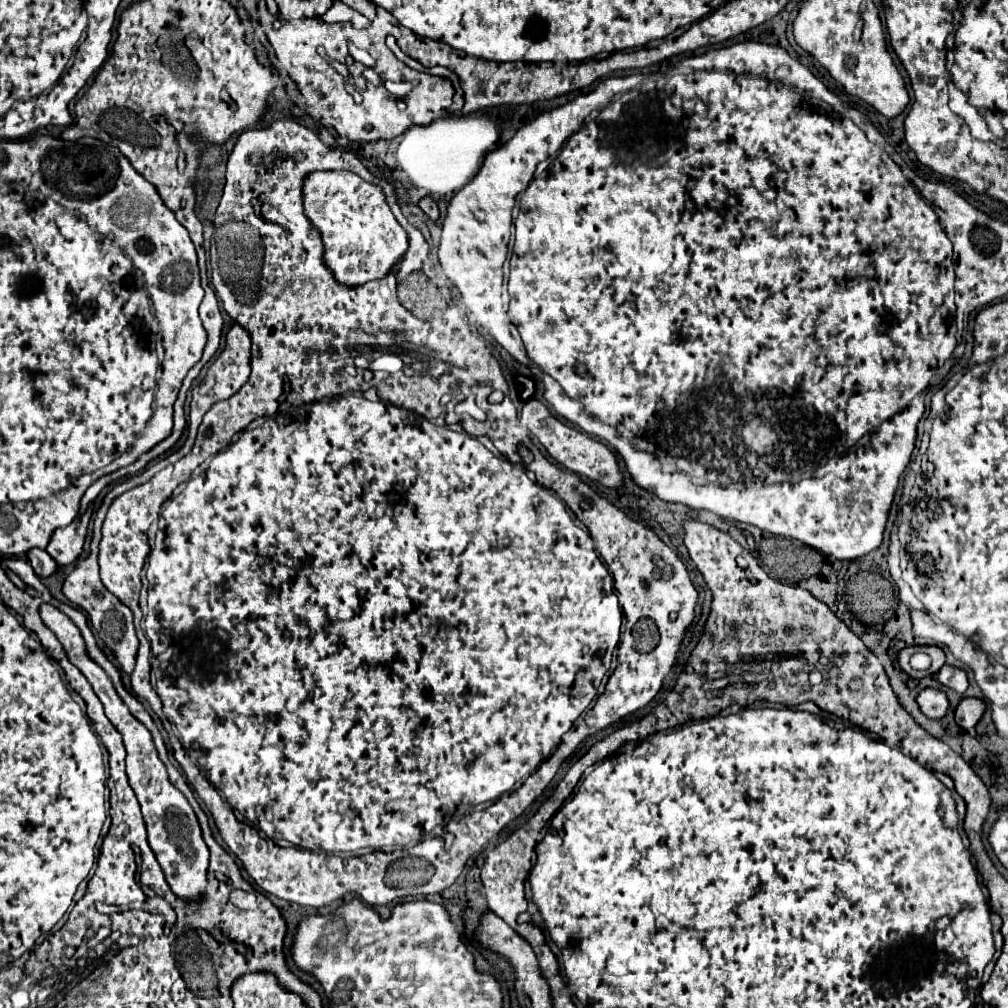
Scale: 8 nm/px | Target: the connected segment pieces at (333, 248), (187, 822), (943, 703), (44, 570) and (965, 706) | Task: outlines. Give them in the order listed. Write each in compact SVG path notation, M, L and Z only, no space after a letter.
M312 171L302 183L302 205L324 245L324 265L346 287L384 279L408 249L408 233L392 215L384 191L352 171Z
M48 603L40 605L40 617L44 621L44 625L58 637L58 641L64 645L66 655L70 659L72 665L76 665L82 675L88 679L88 683L92 685L94 693L98 695L98 699L104 705L106 717L110 719L110 723L122 733L124 737L124 745L126 745L126 773L128 773L128 783L134 789L140 807L142 807L142 817L148 829L148 843L166 875L166 881L172 889L172 893L180 899L192 901L194 905L200 905L204 895L206 895L206 871L208 871L208 847L202 839L202 831L198 825L198 819L190 807L190 803L186 801L186 797L172 787L172 783L168 781L166 775L166 767L164 763L158 759L158 753L154 749L150 731L132 717L132 713L128 711L128 707L124 707L122 699L116 695L108 675L104 675L104 671L92 663L92 659L88 659L88 653L84 649L84 639L80 635L80 631L76 629L76 625L58 609L54 609Z
M926 687L918 693L916 697L916 703L920 707L920 711L930 717L930 719L940 719L946 715L948 711L948 699L946 699L946 693L940 691L940 689L932 689L932 687Z
M30 551L30 553L28 553L28 561L30 561L34 573L36 573L38 577L42 577L42 579L50 577L50 575L58 569L56 561L54 561L46 551Z
M964 697L954 711L954 719L962 729L968 731L980 721L982 713L984 713L984 701L974 699L974 697Z

